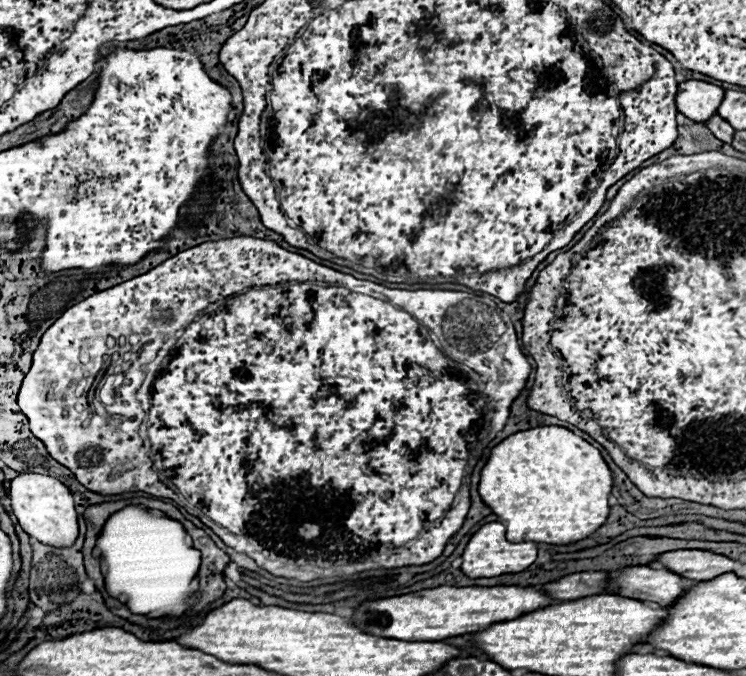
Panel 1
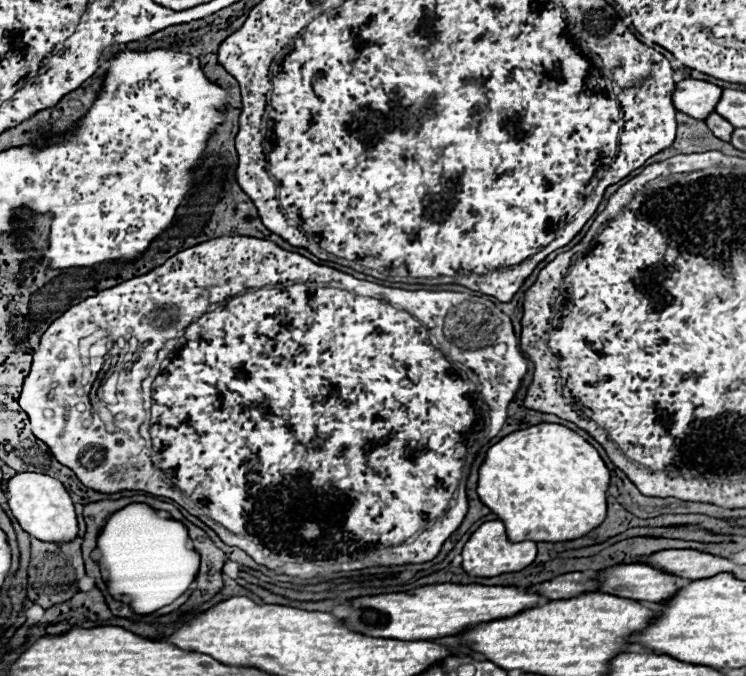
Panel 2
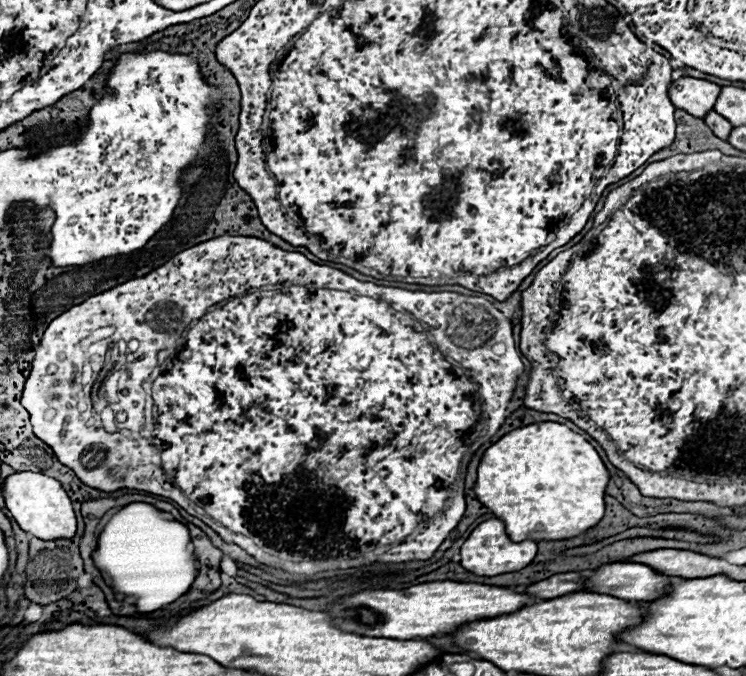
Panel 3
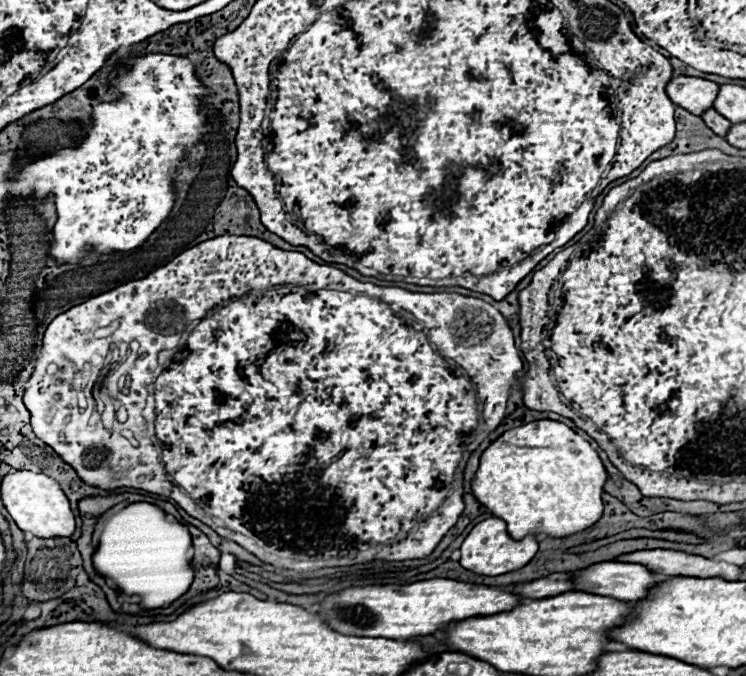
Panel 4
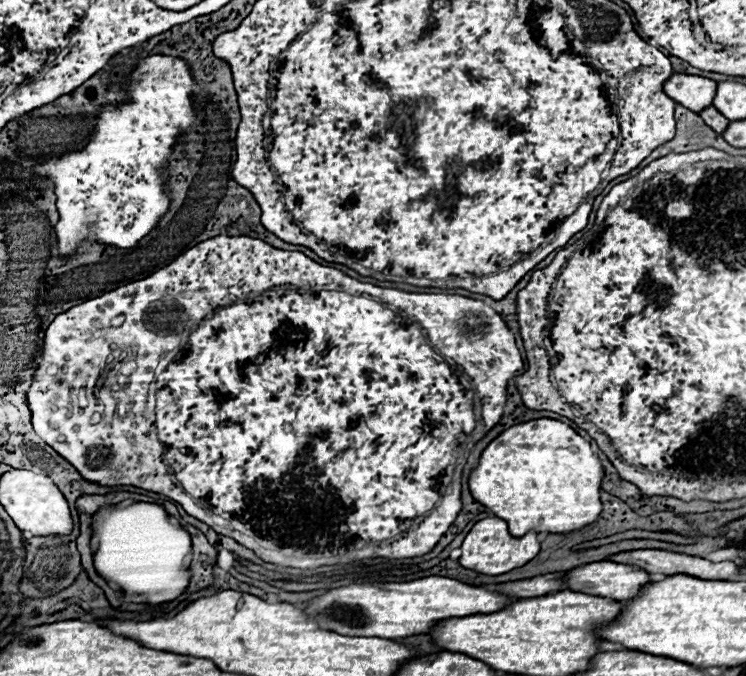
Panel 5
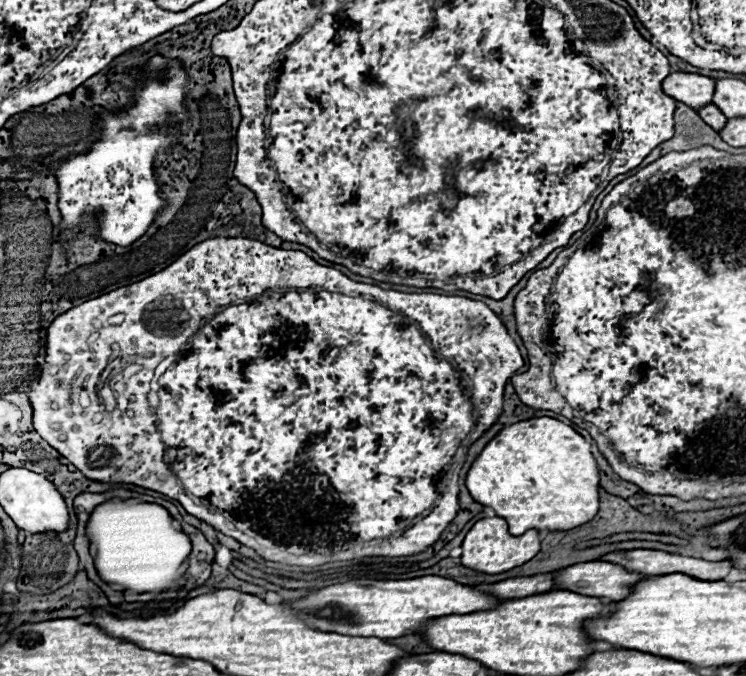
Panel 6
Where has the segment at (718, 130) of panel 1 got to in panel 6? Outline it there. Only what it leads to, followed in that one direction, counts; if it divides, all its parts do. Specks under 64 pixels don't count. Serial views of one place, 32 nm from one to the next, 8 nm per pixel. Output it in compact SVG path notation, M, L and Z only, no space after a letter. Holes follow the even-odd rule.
M706 104L706 106L698 108L698 114L702 116L702 120L706 124L712 124L712 128L716 128L716 130L724 128L724 124L726 124L726 116L714 104Z

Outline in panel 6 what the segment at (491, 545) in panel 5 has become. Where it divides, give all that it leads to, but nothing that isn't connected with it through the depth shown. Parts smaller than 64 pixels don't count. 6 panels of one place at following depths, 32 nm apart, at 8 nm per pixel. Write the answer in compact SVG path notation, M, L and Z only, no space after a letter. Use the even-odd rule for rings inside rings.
M500 516L494 518L482 518L478 520L470 532L466 534L464 542L462 542L462 564L486 574L500 574L506 570L512 570L520 564L526 564L528 560L532 560L536 554L540 552L540 536L536 530L528 530L520 536L512 536L508 532L506 520Z

